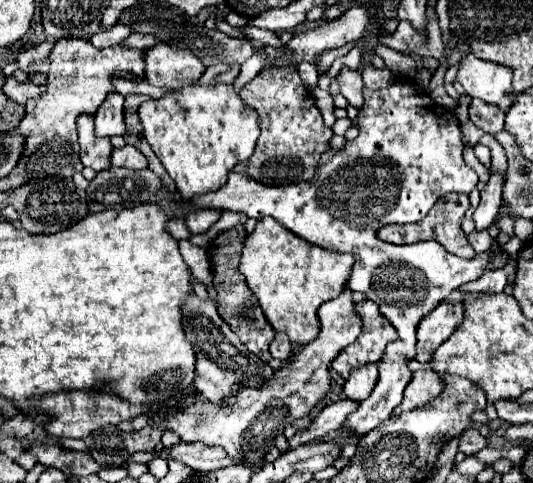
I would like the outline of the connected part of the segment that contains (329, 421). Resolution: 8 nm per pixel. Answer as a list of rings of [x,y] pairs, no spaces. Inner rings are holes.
[[[347,398],[322,408],[308,428],[298,430],[294,438],[288,438],[288,450],[294,450],[296,446],[308,444],[330,432],[336,432],[340,428],[340,424],[348,418],[348,414],[352,414],[354,410],[356,410],[356,402]]]

